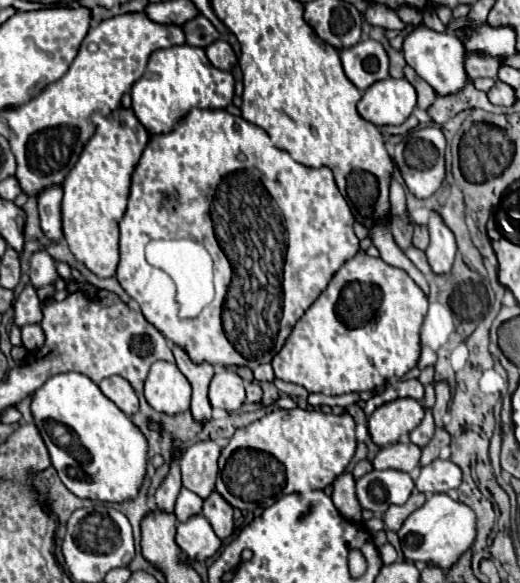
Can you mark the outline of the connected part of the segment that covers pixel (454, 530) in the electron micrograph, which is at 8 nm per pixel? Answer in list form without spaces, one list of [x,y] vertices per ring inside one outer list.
[[[435,493],[427,497],[423,507],[415,509],[405,519],[397,535],[401,539],[403,555],[407,559],[427,561],[439,567],[451,567],[461,557],[461,553],[465,553],[475,541],[475,513],[467,505],[453,501],[449,495]]]

